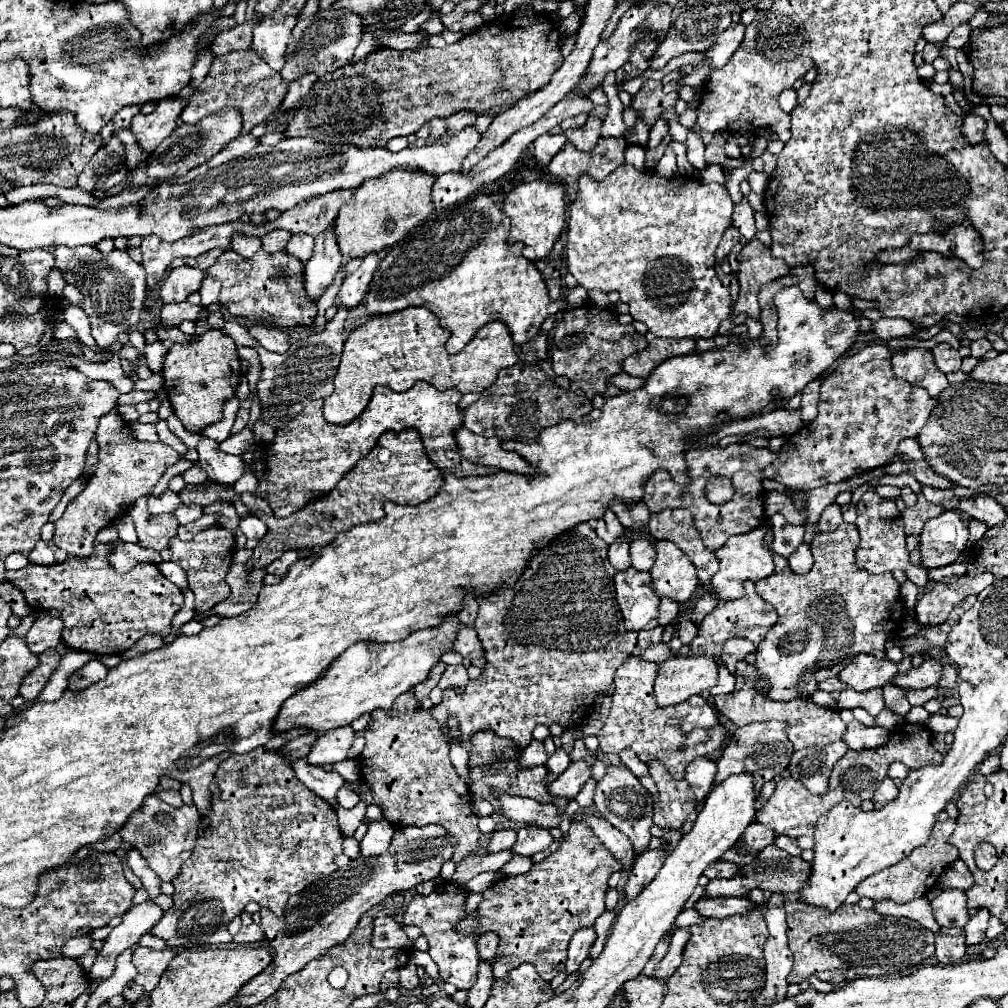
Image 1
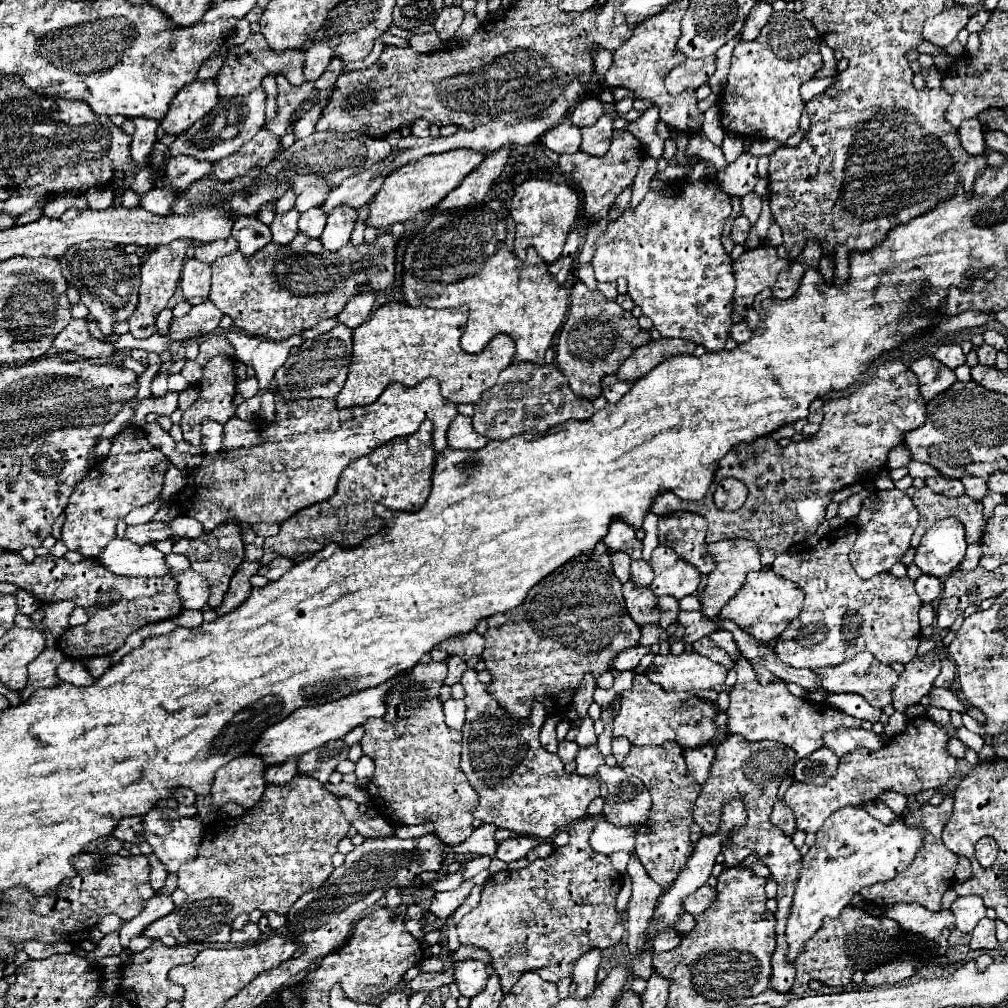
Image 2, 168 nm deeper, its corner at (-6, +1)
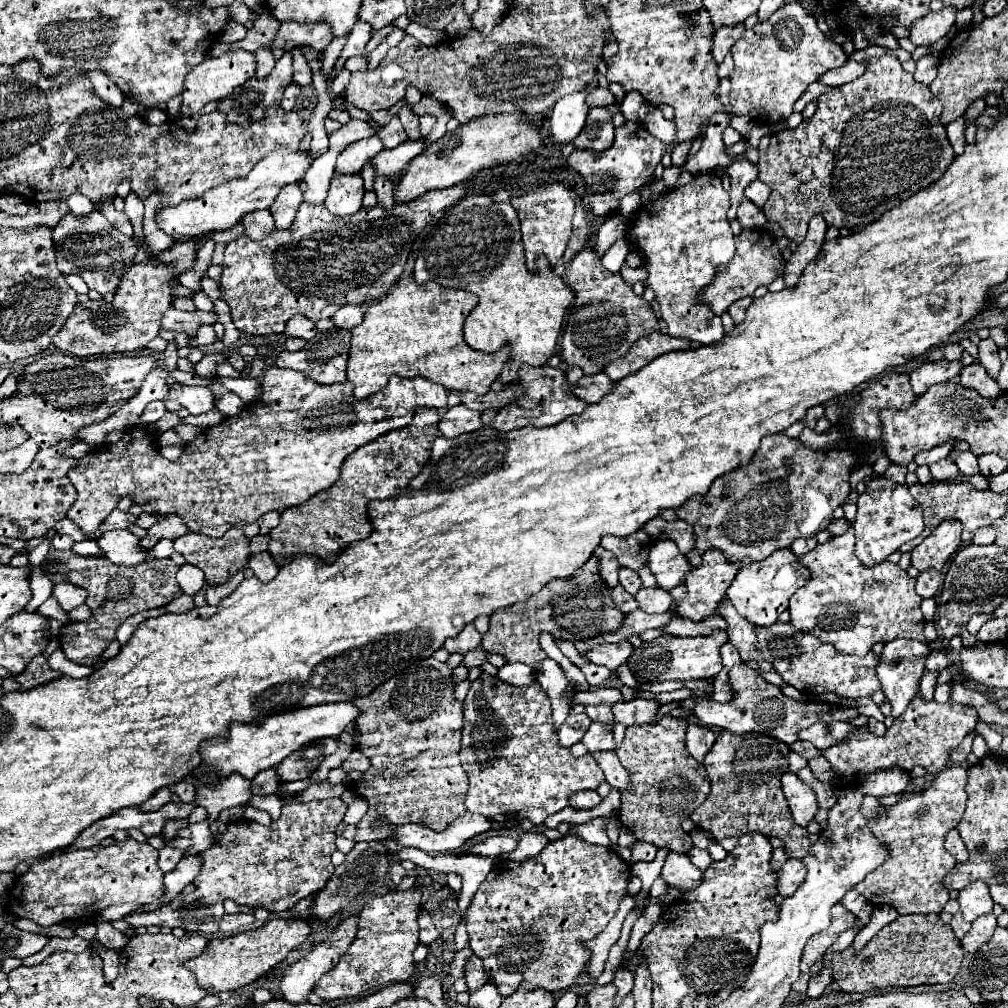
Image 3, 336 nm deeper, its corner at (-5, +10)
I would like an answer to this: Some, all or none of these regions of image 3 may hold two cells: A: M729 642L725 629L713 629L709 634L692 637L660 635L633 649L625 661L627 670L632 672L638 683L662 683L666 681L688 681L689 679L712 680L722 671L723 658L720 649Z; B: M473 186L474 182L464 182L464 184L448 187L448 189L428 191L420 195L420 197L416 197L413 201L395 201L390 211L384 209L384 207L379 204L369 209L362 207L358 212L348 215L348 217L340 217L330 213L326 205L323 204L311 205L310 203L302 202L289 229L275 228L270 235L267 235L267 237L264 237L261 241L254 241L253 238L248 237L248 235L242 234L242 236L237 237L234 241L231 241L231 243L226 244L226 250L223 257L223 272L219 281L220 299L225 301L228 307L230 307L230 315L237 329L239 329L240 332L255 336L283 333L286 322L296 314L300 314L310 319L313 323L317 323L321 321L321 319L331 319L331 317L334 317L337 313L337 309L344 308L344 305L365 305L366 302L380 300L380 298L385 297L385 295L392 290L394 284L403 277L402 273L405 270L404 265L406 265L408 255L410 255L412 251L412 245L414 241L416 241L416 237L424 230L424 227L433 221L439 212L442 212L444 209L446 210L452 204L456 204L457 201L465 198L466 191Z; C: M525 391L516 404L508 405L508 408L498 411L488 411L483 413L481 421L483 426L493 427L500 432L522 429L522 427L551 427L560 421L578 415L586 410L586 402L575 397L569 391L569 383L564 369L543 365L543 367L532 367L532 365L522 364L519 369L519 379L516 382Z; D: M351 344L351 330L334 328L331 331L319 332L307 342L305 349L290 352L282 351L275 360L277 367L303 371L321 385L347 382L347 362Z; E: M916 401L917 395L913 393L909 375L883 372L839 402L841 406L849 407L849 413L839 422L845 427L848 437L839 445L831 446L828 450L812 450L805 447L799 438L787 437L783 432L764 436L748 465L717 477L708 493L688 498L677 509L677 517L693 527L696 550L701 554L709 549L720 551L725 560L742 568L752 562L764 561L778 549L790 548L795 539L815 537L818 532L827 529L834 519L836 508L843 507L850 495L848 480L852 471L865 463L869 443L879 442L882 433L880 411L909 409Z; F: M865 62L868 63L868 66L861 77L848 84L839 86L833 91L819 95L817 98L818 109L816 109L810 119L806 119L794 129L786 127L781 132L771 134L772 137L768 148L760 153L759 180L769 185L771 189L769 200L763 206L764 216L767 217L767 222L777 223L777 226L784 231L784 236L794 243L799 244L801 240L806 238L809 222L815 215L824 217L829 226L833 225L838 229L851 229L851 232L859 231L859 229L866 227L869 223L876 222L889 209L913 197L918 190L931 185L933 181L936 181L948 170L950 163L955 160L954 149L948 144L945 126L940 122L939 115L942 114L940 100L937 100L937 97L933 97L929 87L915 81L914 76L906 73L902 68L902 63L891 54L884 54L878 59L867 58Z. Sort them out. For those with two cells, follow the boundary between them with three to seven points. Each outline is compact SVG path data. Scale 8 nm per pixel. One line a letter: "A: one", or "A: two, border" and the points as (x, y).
A: one
B: one
C: one
D: one
E: one
F: one

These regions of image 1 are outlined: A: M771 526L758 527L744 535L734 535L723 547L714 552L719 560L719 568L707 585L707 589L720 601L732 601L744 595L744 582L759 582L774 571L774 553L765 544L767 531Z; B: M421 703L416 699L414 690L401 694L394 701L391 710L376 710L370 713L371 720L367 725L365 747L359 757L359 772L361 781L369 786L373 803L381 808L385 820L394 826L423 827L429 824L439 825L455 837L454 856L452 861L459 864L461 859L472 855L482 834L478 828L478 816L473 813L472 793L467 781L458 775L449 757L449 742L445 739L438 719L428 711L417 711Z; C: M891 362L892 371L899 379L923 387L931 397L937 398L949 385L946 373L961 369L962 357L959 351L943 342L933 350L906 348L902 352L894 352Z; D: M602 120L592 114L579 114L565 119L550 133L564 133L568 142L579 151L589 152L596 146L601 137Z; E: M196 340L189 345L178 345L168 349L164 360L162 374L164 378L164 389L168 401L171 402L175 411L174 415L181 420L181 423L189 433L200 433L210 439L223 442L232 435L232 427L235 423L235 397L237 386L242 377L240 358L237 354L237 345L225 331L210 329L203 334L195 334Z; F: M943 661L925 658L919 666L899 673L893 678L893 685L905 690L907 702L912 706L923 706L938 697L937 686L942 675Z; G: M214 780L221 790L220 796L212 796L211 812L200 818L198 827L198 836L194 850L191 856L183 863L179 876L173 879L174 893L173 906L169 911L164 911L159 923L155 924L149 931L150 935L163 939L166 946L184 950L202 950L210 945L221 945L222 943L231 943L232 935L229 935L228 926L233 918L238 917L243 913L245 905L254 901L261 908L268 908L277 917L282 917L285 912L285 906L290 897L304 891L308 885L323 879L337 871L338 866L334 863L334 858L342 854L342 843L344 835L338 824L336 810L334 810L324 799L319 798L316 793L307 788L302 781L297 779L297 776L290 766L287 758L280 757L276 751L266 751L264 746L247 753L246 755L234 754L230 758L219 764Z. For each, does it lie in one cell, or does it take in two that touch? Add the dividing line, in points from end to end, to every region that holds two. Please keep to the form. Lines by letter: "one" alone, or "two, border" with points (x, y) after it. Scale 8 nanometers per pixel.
A: one
B: one
C: two, border (931, 350), (930, 353), (934, 363), (945, 374)
D: two, border (589, 114), (581, 126), (578, 128), (567, 128), (563, 132)
E: two, border (232, 397), (222, 406), (221, 417), (218, 421), (208, 425), (202, 433)
F: two, border (936, 686), (907, 688), (905, 690)
G: one

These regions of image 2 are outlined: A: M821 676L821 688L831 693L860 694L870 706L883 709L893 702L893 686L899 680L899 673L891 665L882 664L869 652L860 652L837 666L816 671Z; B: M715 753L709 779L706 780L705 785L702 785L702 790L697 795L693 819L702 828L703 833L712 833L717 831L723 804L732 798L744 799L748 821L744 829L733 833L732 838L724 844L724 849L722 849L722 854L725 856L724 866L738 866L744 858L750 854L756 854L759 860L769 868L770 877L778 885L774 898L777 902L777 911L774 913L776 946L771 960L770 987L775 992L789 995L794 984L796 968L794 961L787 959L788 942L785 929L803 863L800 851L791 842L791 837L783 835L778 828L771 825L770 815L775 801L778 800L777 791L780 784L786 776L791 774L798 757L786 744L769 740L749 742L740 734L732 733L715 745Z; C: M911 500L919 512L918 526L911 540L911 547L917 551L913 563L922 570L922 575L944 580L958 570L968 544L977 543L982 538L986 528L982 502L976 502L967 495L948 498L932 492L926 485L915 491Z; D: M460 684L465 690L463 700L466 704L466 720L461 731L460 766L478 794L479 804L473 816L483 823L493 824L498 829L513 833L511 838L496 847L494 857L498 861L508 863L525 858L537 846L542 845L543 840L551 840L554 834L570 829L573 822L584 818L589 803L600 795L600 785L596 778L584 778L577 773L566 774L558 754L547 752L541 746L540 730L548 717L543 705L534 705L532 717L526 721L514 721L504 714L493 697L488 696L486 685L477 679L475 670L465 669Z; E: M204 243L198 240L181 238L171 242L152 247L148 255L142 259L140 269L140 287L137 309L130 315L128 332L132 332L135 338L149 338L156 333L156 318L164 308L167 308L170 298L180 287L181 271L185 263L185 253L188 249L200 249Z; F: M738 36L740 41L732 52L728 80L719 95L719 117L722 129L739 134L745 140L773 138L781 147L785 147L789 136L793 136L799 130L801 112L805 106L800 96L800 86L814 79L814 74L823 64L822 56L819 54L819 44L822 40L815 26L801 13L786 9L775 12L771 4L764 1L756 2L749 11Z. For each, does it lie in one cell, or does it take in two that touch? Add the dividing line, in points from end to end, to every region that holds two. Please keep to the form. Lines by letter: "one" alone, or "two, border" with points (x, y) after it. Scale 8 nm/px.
A: one
B: one
C: two, border (968, 543), (963, 526), (950, 516), (937, 519), (921, 536), (916, 548)
D: two, border (513, 835), (532, 835), (542, 840)
E: one
F: two, border (773, 10), (753, 39), (740, 41)

